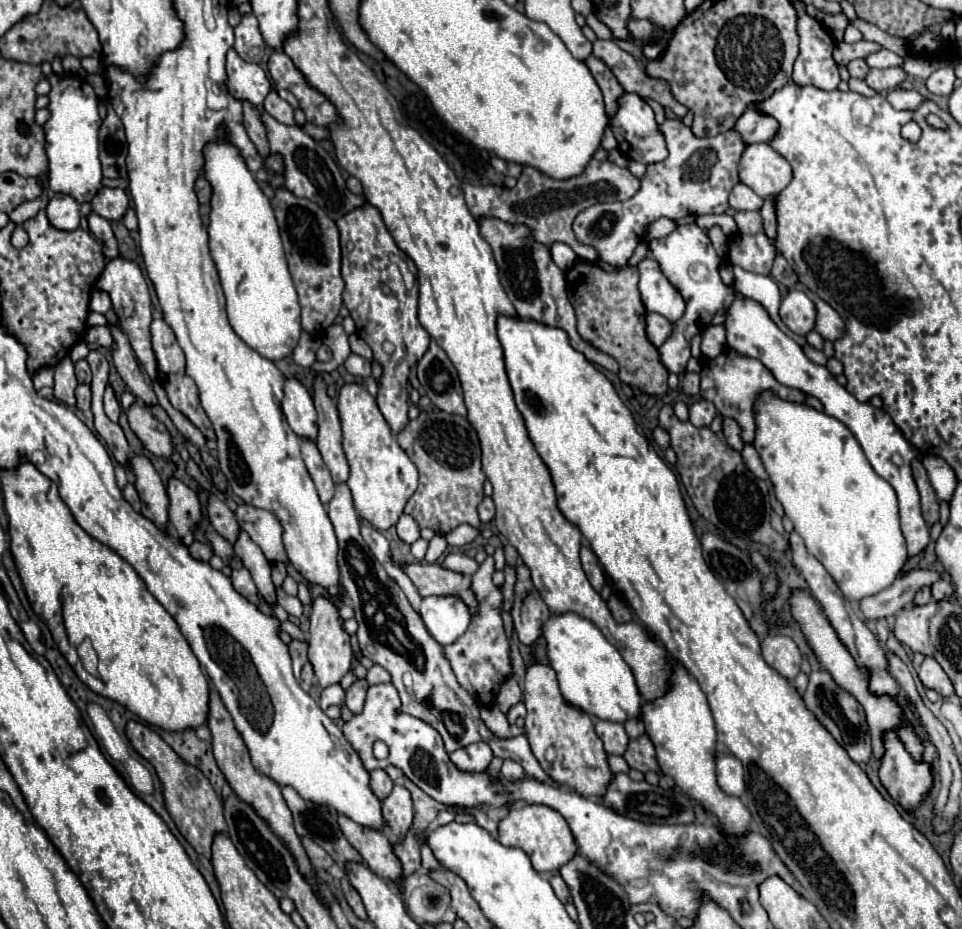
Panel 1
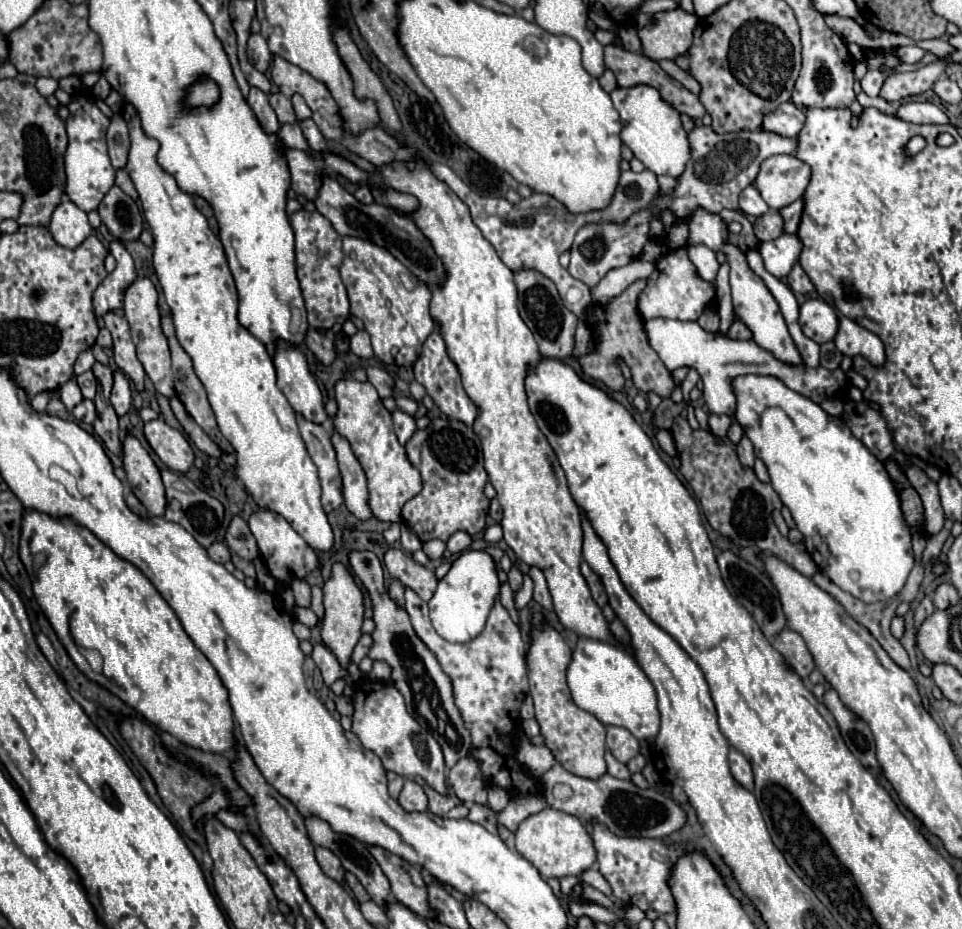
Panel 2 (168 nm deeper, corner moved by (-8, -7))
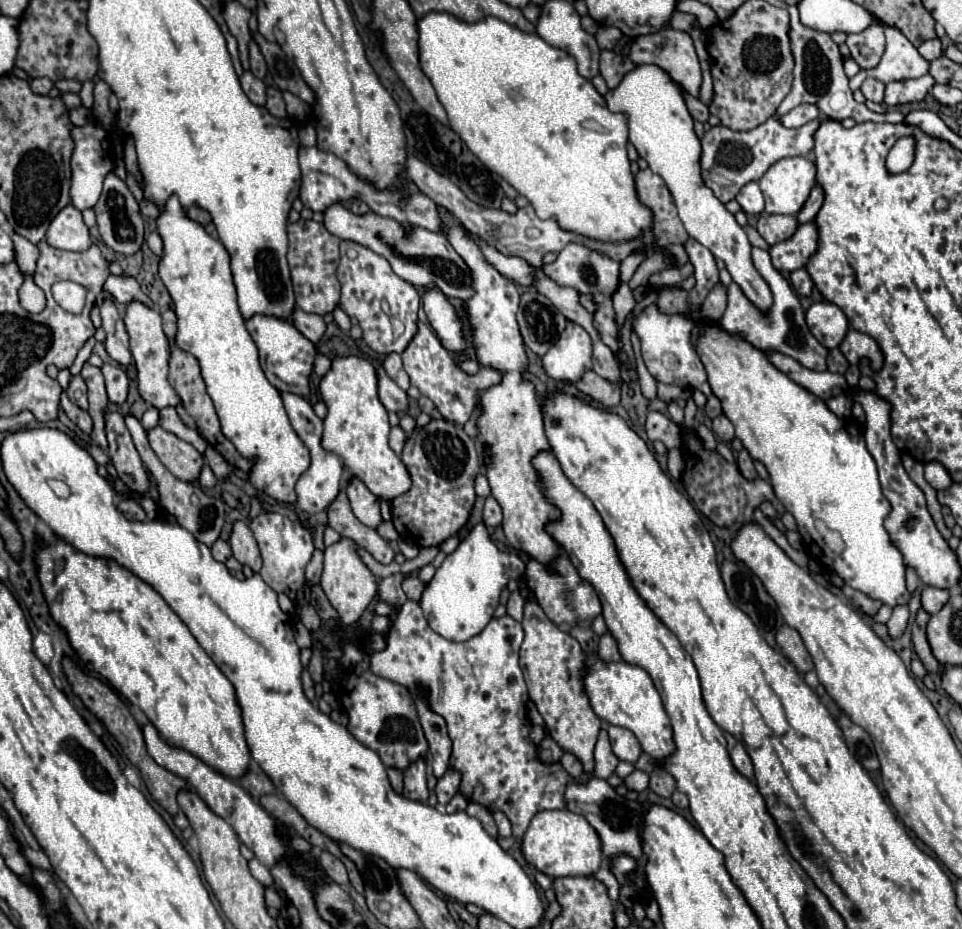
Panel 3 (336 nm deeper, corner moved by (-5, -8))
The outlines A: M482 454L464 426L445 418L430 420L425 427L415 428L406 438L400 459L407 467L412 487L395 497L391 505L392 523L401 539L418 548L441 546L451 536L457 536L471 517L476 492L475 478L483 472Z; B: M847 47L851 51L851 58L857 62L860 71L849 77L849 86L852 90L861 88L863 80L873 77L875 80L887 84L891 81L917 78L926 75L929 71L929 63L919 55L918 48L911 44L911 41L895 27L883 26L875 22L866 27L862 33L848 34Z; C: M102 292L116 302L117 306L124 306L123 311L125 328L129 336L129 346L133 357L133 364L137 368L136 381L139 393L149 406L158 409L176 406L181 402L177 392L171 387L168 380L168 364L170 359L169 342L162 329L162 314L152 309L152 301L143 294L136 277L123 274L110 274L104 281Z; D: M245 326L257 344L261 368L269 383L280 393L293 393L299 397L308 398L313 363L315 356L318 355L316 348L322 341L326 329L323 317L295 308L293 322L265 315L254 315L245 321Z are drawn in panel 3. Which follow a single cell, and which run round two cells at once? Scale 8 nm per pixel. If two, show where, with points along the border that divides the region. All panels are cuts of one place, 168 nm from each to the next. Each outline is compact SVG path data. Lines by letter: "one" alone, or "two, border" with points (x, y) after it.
A: one
B: two, border (884, 26), (885, 46), (880, 59), (874, 66), (860, 69)
C: two, border (123, 305), (136, 299), (151, 307)
D: two, border (293, 322), (292, 324), (316, 345)

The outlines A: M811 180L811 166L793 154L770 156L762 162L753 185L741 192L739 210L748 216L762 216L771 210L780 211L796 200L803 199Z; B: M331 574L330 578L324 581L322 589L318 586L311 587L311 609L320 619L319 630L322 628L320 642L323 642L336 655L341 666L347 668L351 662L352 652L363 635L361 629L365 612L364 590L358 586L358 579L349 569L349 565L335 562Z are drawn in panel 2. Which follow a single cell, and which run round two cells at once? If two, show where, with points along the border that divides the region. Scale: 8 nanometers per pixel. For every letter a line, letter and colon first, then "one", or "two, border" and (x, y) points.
A: two, border (752, 185), (761, 196), (770, 208)
B: two, border (322, 589), (324, 612), (320, 620)

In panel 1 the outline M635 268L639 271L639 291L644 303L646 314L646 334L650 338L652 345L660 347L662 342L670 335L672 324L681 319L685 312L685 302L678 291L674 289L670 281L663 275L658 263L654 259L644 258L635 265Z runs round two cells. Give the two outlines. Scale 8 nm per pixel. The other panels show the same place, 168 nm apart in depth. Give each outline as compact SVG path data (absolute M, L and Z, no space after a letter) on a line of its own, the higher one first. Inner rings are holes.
M644 258L635 265L639 271L639 291L647 312L659 313L673 323L685 312L685 302L663 275L654 259Z
M647 312L646 314L646 334L650 338L652 345L660 347L662 342L670 335L672 324L666 317L659 313Z

